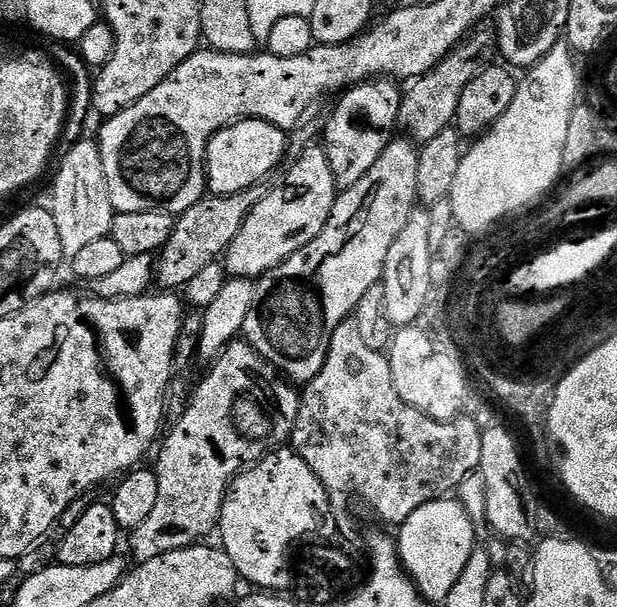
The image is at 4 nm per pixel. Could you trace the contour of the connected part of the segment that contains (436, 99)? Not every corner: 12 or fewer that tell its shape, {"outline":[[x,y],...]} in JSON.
{"outline":[[482,24],[405,87],[398,117],[421,144],[451,129],[464,88],[499,54]]}

